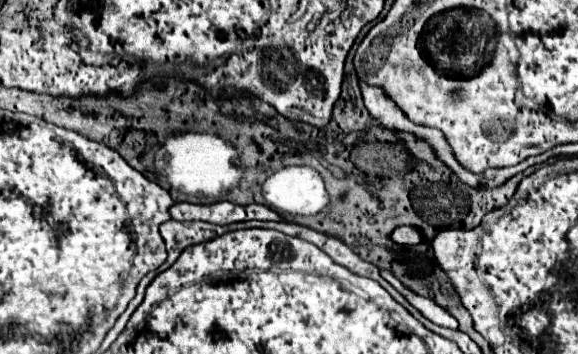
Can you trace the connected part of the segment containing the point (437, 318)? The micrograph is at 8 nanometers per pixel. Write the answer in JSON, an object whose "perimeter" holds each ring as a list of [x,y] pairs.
{"perimeter":[[[390,277],[390,283],[408,299],[408,303],[412,305],[412,307],[416,307],[426,319],[430,319],[432,323],[436,323],[436,325],[440,325],[440,327],[448,327],[448,329],[458,329],[458,321],[448,313],[448,311],[444,311],[438,303],[434,303],[432,299],[428,299],[428,297],[420,297],[420,295],[416,295],[414,291],[410,291],[410,289],[406,289],[406,287],[402,287],[400,285],[400,281],[396,281],[396,279],[392,279]]]}

